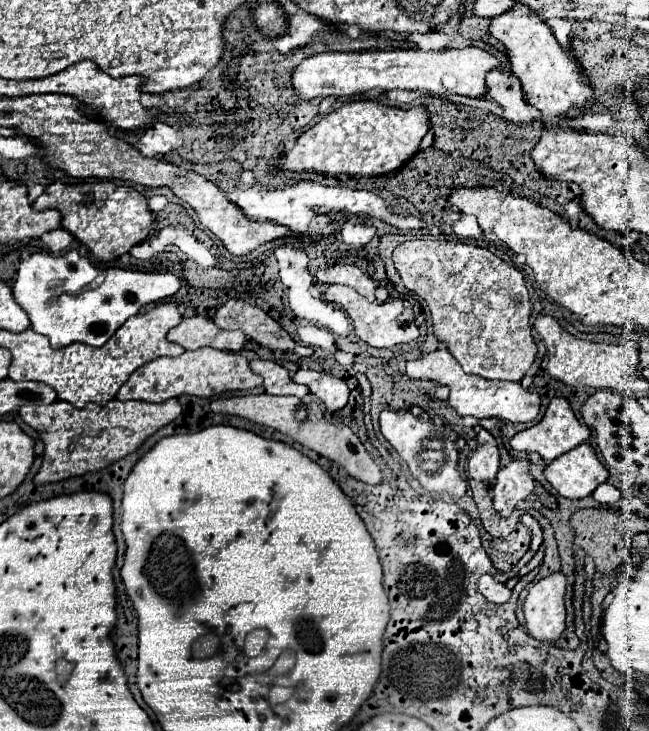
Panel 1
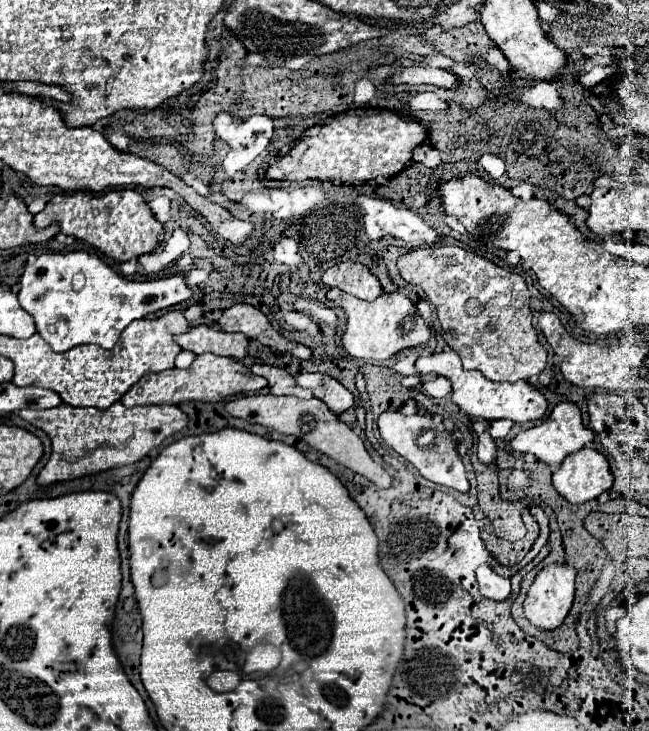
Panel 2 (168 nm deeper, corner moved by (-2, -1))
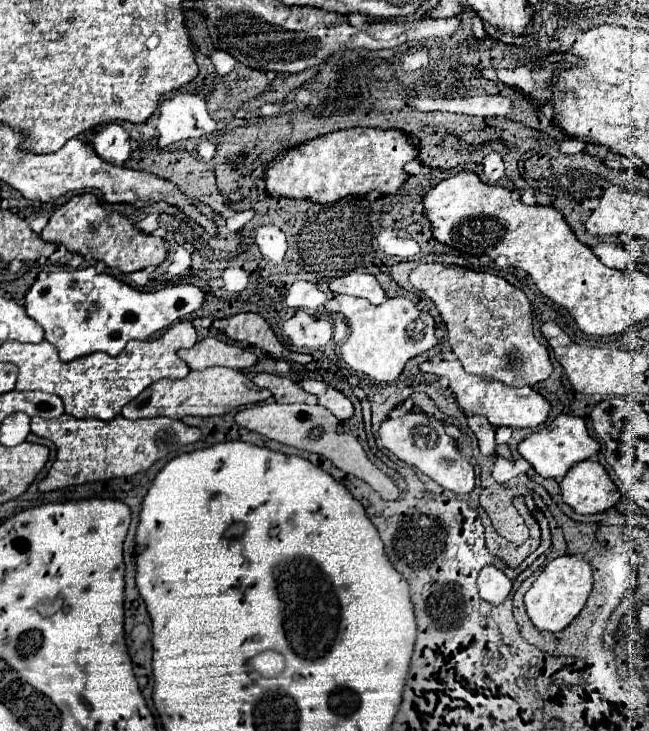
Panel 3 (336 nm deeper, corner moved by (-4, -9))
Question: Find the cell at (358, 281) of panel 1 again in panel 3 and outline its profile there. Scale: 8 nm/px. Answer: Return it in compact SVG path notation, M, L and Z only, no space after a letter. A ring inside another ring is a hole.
M350 271L348 275L334 279L330 283L330 291L334 295L344 293L350 297L362 297L362 299L368 299L372 305L380 305L382 301L386 301L386 293L376 281L376 277L360 271Z

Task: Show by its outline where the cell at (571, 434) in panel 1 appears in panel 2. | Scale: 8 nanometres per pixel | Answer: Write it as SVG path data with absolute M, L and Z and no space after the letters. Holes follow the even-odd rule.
M566 401L566 403L558 403L544 423L536 425L532 429L520 431L510 441L510 447L512 447L512 451L532 453L536 459L540 459L552 467L558 467L570 453L576 453L578 449L582 449L586 443L592 443L592 441L594 441L594 431L584 427L582 417L580 417L580 409L574 403Z

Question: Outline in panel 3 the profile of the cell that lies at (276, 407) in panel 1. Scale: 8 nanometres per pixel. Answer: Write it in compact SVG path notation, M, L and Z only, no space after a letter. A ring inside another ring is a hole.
M258 403L250 409L242 409L236 413L236 423L250 431L256 431L268 439L274 439L282 445L290 445L296 449L304 449L310 453L318 453L332 461L344 473L350 473L368 485L386 501L398 499L398 487L366 457L360 441L350 433L338 431L340 421L322 405L280 405L280 403Z

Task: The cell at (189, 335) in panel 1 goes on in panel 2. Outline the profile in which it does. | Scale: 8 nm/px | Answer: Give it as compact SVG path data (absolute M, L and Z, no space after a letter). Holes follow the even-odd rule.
M196 325L190 327L186 333L174 335L174 341L196 355L200 353L216 353L224 357L242 359L248 353L248 337L242 333L224 333L218 329L212 329L208 325Z

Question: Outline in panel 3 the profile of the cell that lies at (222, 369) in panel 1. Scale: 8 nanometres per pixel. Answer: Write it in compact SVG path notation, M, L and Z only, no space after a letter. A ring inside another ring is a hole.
M210 367L204 371L190 371L186 379L160 379L146 387L136 399L132 399L128 405L124 405L122 415L126 419L142 419L142 417L170 417L170 419L182 419L184 415L196 415L196 417L216 417L226 415L236 407L260 403L266 401L272 393L268 389L258 389L242 371L226 369L226 367Z

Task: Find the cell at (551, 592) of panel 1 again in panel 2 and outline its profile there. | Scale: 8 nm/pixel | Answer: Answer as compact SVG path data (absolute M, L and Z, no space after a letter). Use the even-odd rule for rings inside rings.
M548 565L534 579L524 601L526 619L544 631L562 625L574 599L576 571L568 565Z

